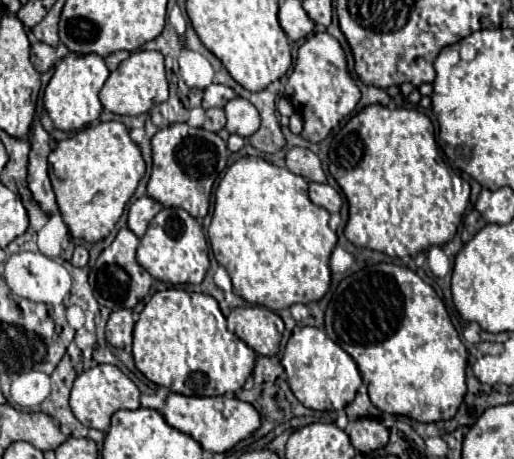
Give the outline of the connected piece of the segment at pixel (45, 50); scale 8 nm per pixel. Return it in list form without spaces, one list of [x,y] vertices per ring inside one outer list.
[[[37,41],[37,43],[31,45],[31,63],[39,73],[45,73],[63,59],[68,52],[69,50],[63,44],[58,47],[51,47],[47,43]]]

